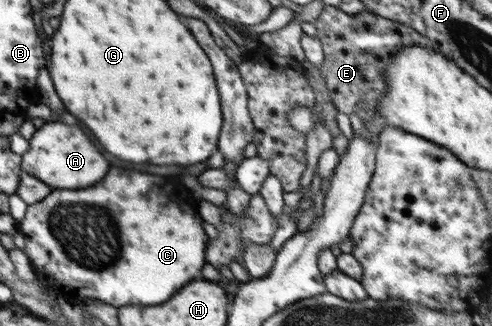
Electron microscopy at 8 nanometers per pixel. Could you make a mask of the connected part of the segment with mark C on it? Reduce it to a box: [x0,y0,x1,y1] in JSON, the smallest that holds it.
[18,166,210,307]

